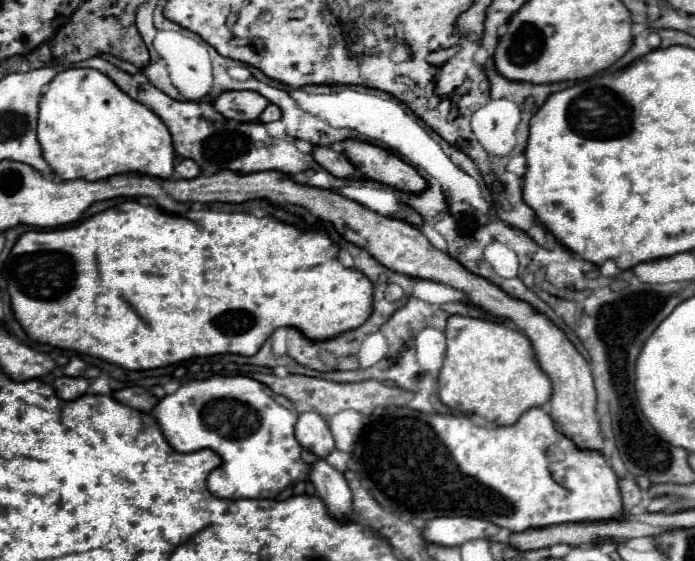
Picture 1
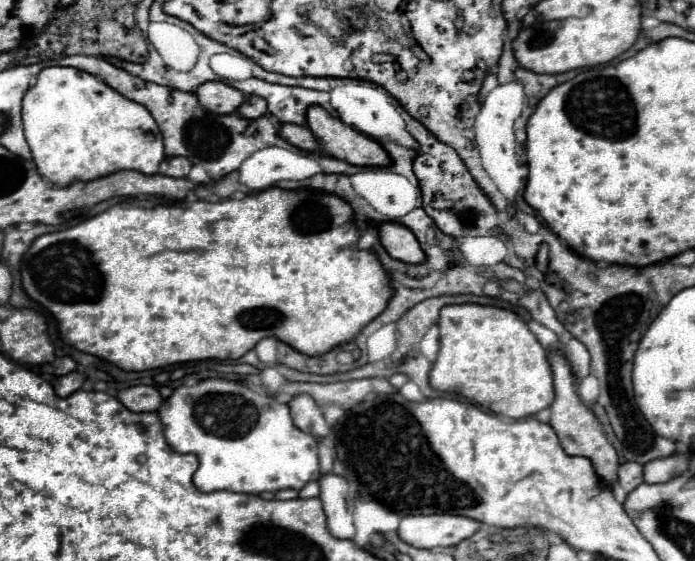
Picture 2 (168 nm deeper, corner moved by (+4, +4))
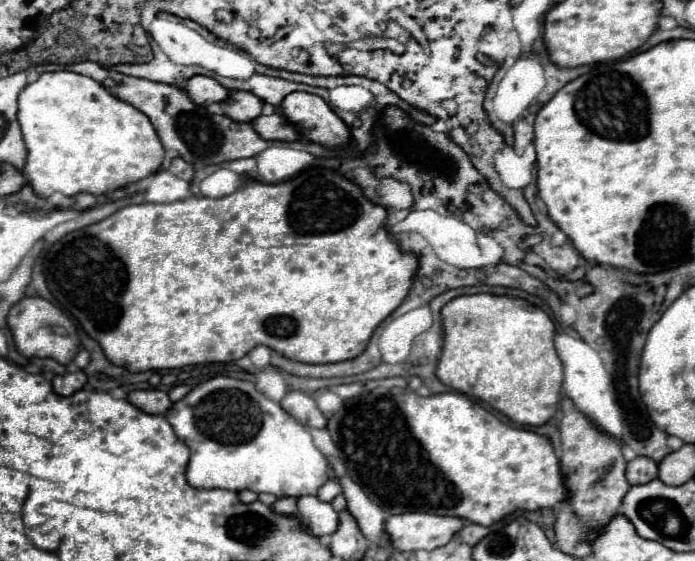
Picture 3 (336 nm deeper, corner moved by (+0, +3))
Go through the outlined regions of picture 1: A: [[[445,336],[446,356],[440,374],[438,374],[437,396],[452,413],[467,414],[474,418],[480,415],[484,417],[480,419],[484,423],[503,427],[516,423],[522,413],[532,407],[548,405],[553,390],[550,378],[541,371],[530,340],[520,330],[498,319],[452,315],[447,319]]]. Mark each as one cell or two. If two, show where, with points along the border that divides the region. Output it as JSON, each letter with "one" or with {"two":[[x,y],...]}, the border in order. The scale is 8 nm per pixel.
{"A":"one"}

